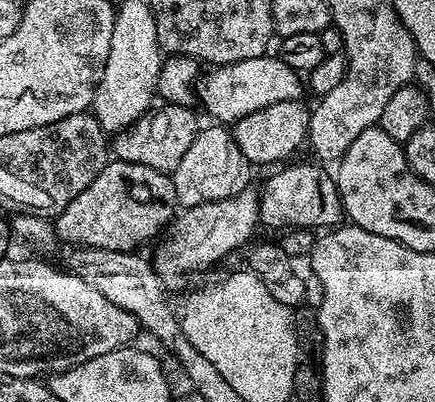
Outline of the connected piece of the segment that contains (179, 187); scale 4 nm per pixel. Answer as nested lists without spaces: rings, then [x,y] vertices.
[[[217,123],[211,125],[198,130],[191,148],[187,149],[171,175],[178,204],[184,208],[225,200],[229,196],[237,196],[250,186],[253,164],[234,140],[232,130]]]

